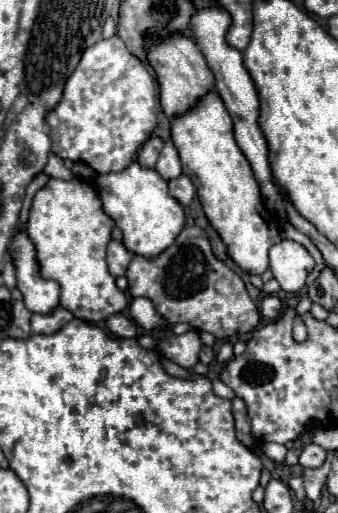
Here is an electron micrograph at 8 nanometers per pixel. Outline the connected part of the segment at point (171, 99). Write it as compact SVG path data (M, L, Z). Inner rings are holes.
M175 34L165 40L149 38L147 44L149 44L149 64L157 72L157 82L161 88L161 108L167 118L187 114L193 106L197 106L201 98L205 98L211 90L215 90L215 76L193 40Z

